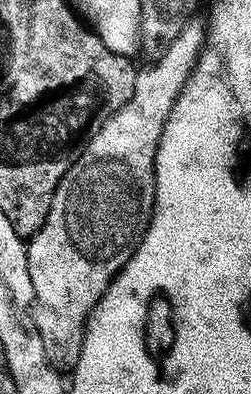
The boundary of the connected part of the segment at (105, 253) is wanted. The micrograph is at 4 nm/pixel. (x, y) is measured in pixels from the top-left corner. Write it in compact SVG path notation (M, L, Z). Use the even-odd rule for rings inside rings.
M188 20L180 33L164 46L165 51L158 61L142 70L140 68L134 74L132 95L92 130L93 138L91 133L83 148L74 156L69 170L59 179L51 207L47 211L47 219L39 231L28 238L27 267L31 271L31 287L35 287L39 339L43 339L43 351L47 351L47 359L55 370L71 371L79 363L81 344L85 338L85 322L107 287L117 278L118 271L131 259L153 218L153 196L157 190L153 168L159 139L173 104L197 64L204 42L204 24Z

